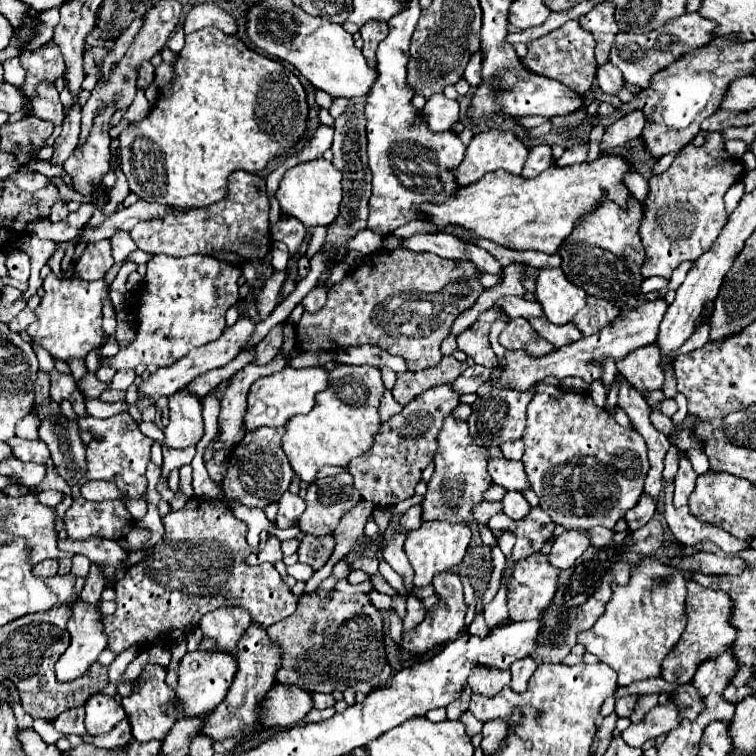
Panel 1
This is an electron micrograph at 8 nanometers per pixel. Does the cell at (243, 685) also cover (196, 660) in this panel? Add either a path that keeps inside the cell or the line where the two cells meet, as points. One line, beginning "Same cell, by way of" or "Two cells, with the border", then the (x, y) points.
Two cells, with the border (204, 716), (211, 713), (223, 701), (227, 696), (229, 687), (233, 684), (235, 673), (237, 673), (237, 660), (234, 654)

